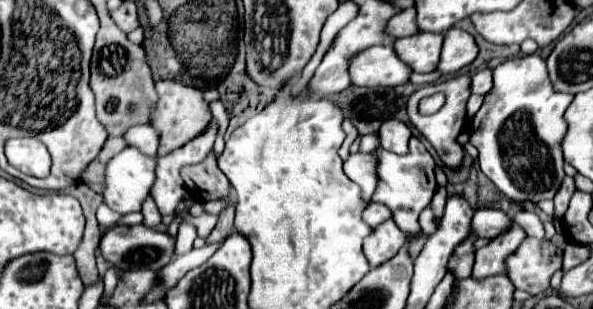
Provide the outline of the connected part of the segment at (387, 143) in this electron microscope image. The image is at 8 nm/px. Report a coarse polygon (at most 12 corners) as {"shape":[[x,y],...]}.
{"shape":[[400,120],[380,128],[382,148],[406,154],[410,128]]}

